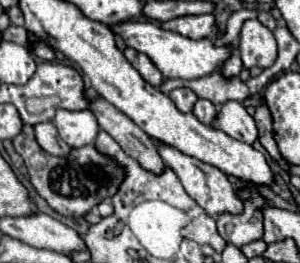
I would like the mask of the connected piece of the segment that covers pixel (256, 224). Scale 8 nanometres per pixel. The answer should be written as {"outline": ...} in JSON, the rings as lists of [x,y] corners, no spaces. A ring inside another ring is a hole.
{"outline":[[[250,185],[238,191],[238,199],[244,203],[244,211],[238,215],[220,213],[216,221],[218,221],[218,233],[222,235],[222,239],[230,245],[242,247],[246,243],[262,239],[262,233],[264,233],[262,231],[262,221],[264,221],[262,211],[268,205],[268,199]]]}

